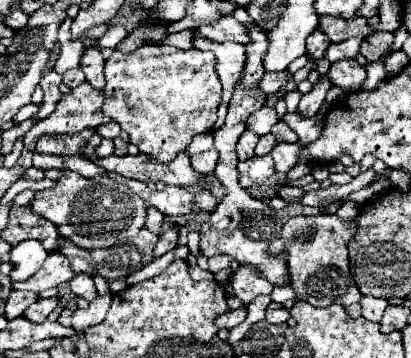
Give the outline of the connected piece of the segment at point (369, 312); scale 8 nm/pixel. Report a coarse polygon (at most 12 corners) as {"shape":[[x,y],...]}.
{"shape":[[363,297],[363,317],[367,321],[379,321],[387,299]]}

